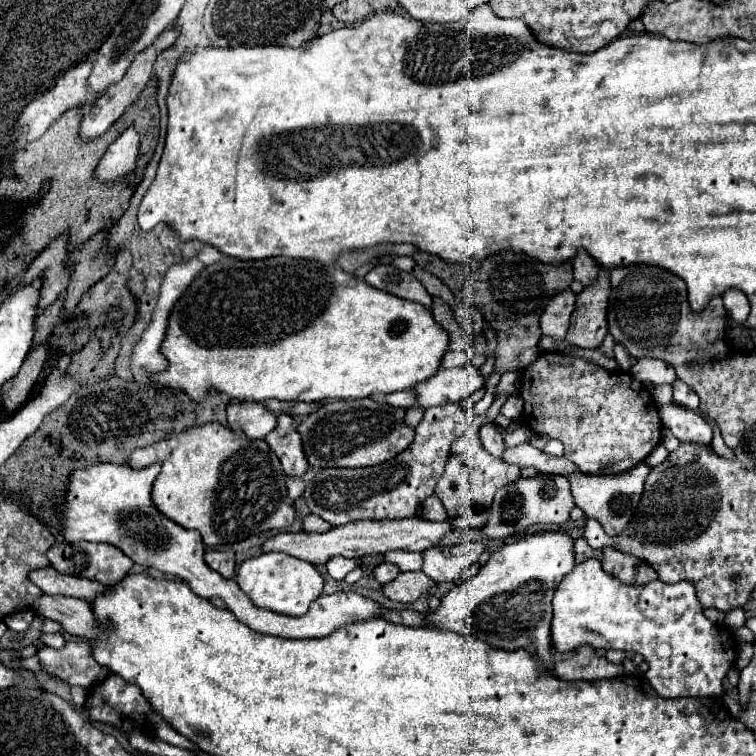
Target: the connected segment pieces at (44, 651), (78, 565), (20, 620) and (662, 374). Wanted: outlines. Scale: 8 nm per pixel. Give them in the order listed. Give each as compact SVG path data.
M85 641L67 643L61 651L51 647L41 647L37 651L37 657L45 673L57 675L69 685L81 685L85 689L97 681L103 681L111 673L93 659L91 647Z
M57 541L49 551L47 557L51 561L51 565L67 575L75 575L75 577L83 577L83 579L93 579L99 581L103 585L113 585L115 581L121 581L133 567L133 561L123 555L123 551L119 551L117 547L111 547L107 543L65 543L65 541Z
M27 609L27 611L19 611L15 615L7 615L7 619L3 619L3 623L7 625L7 629L11 631L25 631L33 621L33 611Z
M639 359L633 369L631 375L639 381L651 381L655 385L663 385L663 383L673 383L675 381L675 369L671 369L665 361L659 359Z

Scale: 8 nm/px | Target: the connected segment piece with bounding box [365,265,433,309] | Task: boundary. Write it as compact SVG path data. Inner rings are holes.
M375 265L367 275L365 281L375 287L381 289L385 293L397 295L401 299L409 299L409 301L417 301L423 307L431 309L431 295L425 291L425 287L411 275L405 271L399 271L395 265Z

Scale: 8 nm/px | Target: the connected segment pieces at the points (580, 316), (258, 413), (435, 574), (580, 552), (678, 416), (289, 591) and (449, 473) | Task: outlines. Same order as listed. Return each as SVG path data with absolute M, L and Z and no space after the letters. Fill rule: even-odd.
M607 269L599 271L597 281L583 289L577 297L575 311L571 315L571 325L567 331L567 341L575 347L597 349L607 335L607 299L611 293L611 283Z
M229 403L227 419L231 431L243 431L251 439L265 439L277 425L277 417L261 403Z
M465 543L455 547L431 547L423 551L423 571L435 583L457 581L457 577L479 559L485 551L483 543Z
M577 539L575 541L575 561L577 563L583 563L589 557L597 557L601 561L603 559L603 553L599 549L591 549L585 539Z
M667 403L659 407L659 415L663 425L681 441L681 443L707 443L711 445L713 431L709 423L697 415L695 411L687 411L683 407L675 407L675 403Z
M261 553L243 561L235 577L239 589L251 597L257 607L299 617L305 615L309 605L321 595L323 591L323 575L313 563L305 563L287 553Z
M477 441L477 445L473 445L473 449L469 449L467 453L461 453L461 455L451 453L449 455L447 465L445 465L445 473L435 487L435 495L443 501L449 517L461 515L461 507L467 513L471 513L471 511L479 513L491 505L497 487L503 487L507 483L515 483L519 477L521 477L521 473L519 473L517 465L509 465L503 459L491 457Z

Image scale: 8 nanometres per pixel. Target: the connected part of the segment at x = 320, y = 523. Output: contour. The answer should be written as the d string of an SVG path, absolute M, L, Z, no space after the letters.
M313 513L305 517L303 527L305 527L305 531L327 531L327 529L331 529L331 525L327 521L323 521L321 517L317 517Z

